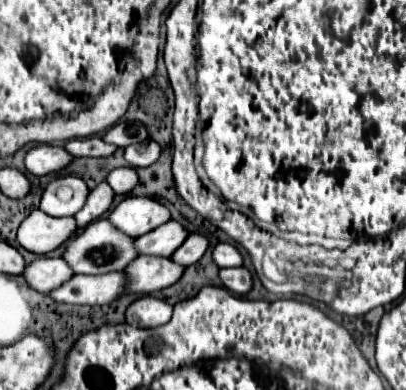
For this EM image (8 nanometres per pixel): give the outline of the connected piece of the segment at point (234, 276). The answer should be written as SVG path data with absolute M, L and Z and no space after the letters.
M245 267L221 269L219 277L221 277L223 285L225 285L229 291L237 293L237 295L245 295L245 293L249 293L251 287L253 287L253 273L251 273L249 269L245 269Z

